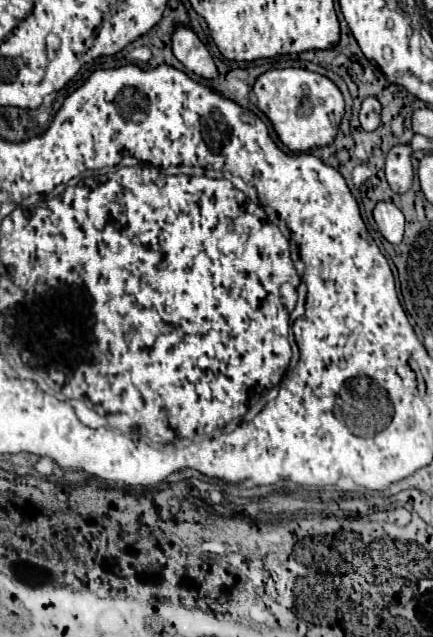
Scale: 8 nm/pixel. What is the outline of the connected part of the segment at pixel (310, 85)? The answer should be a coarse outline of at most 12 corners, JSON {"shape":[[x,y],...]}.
{"shape":[[308,69],[256,79],[258,109],[292,153],[334,141],[344,97]]}

